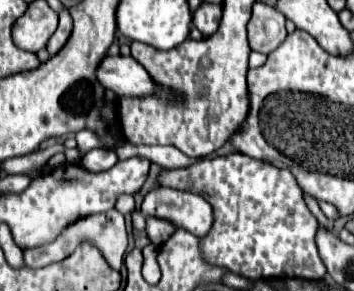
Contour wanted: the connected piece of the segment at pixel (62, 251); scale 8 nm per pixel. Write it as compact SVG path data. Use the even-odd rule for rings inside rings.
M121 195L121 199L117 201L117 207L113 211L107 211L107 213L101 213L101 215L89 215L73 223L73 227L69 227L69 231L65 231L65 235L61 235L61 239L53 241L53 243L47 243L45 247L35 247L33 251L25 251L25 263L27 267L31 269L41 269L41 267L47 267L49 263L55 263L55 261L63 261L65 257L69 257L81 243L88 241L93 245L98 245L98 248L102 252L104 258L113 269L121 269L123 265L123 257L127 252L127 227L125 224L125 217L123 215L131 215L135 211L135 201L133 197L129 195Z

